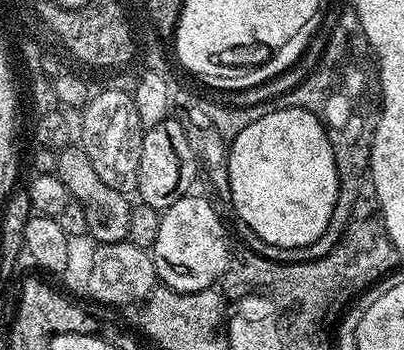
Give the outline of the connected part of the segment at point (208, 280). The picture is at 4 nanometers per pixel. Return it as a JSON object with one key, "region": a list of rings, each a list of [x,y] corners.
{"region":[[[188,196],[177,200],[177,204],[173,204],[169,209],[162,211],[162,215],[161,228],[157,228],[157,240],[152,244],[149,251],[151,259],[155,261],[156,279],[166,289],[179,290],[183,294],[212,289],[227,270],[229,257],[227,232],[229,236],[229,230],[228,227],[227,230],[223,227],[224,219],[210,206],[208,199],[203,196],[201,198]]]}

